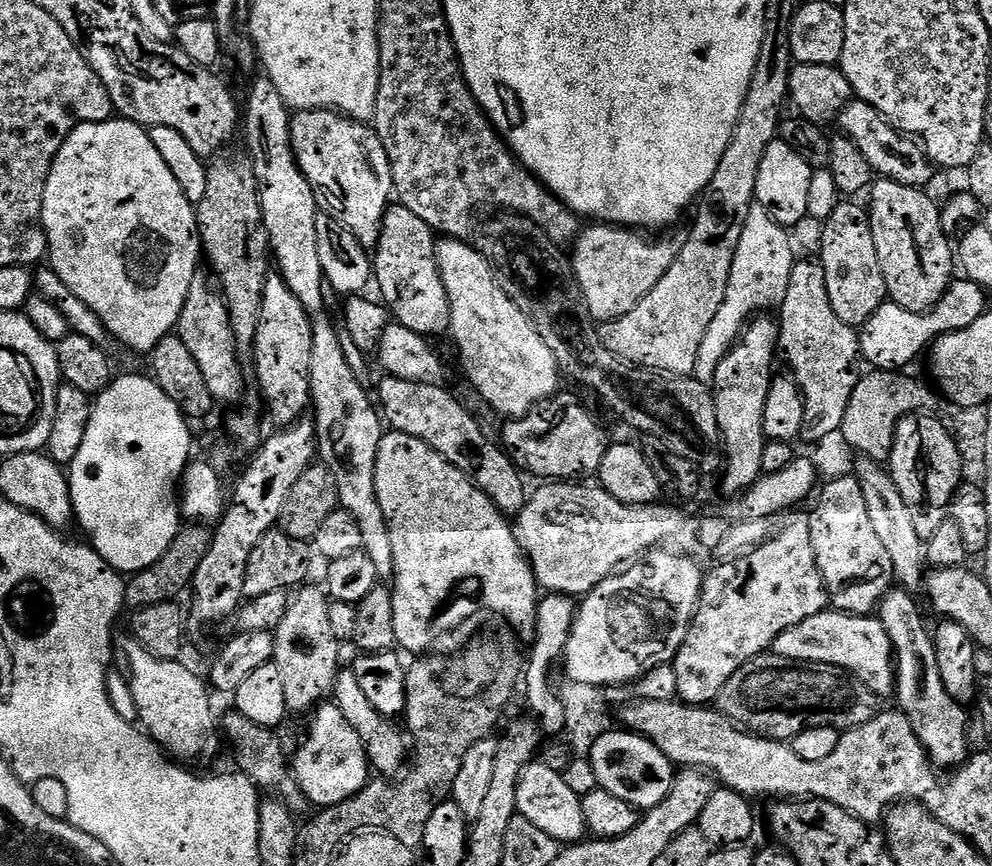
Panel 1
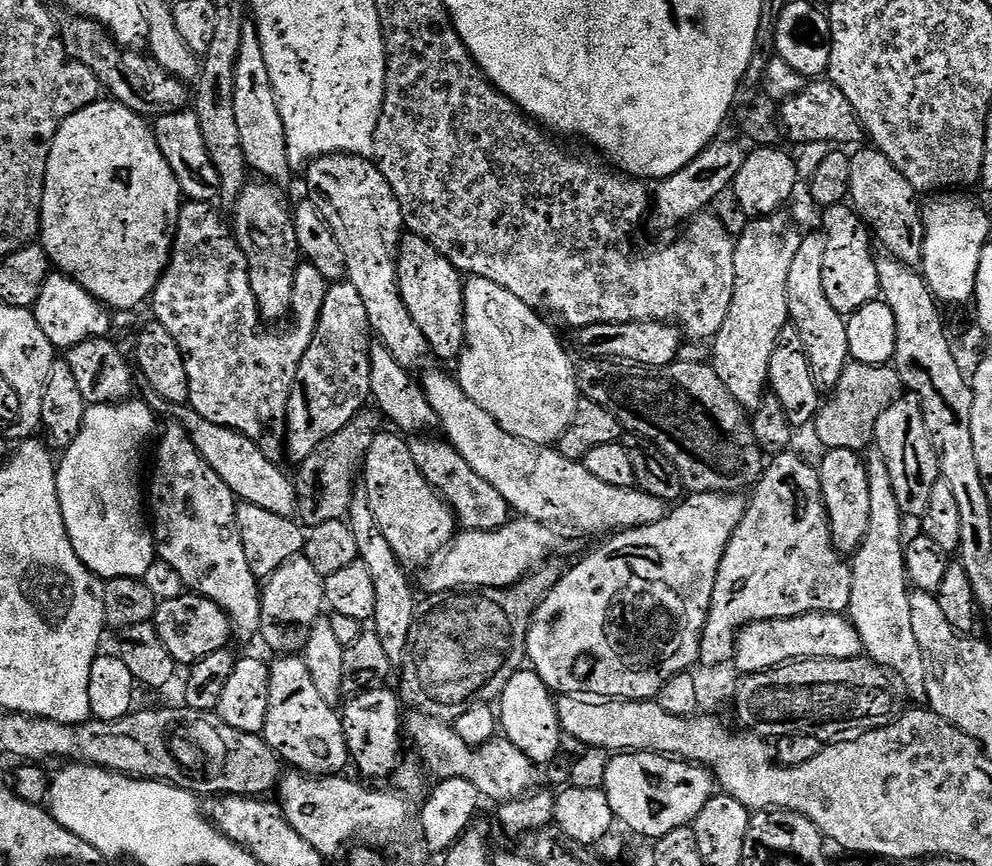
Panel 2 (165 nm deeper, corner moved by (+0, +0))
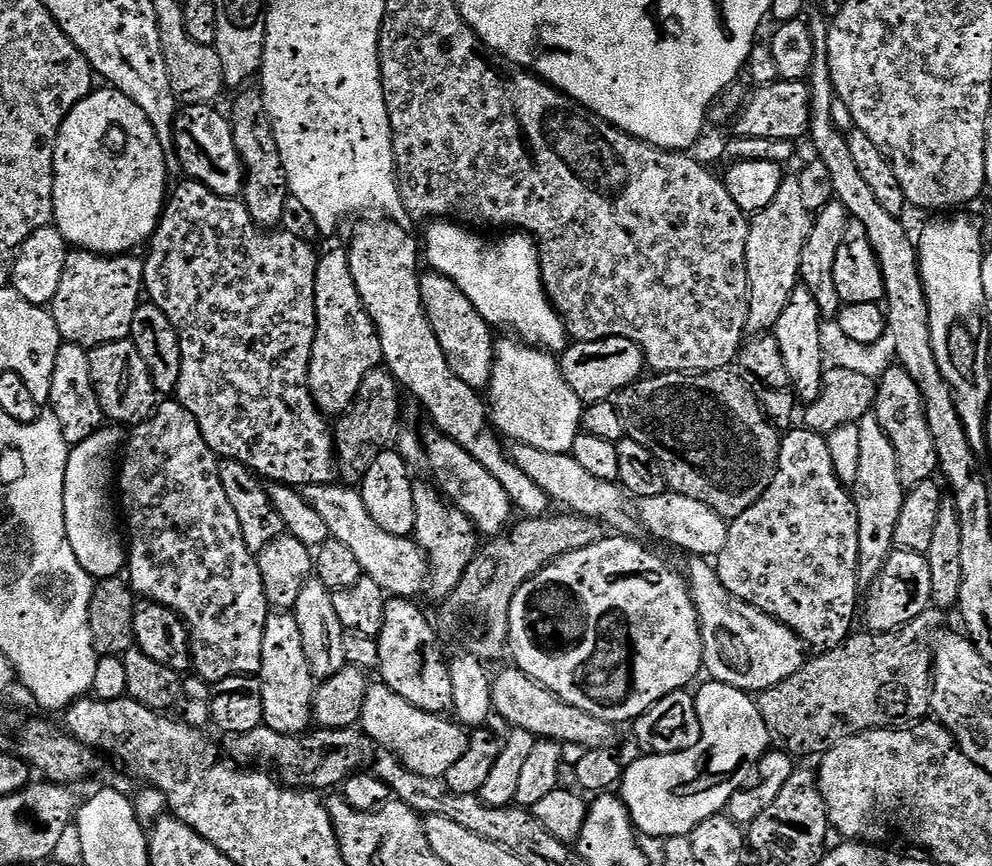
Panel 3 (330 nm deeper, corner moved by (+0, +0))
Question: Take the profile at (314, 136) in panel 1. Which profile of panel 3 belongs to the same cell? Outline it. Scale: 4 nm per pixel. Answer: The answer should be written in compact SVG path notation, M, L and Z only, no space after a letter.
M368 218L360 223L364 222L365 224L357 226L356 233L352 236L352 245L347 245L346 251L350 258L350 274L354 274L354 286L358 286L362 306L370 314L380 339L384 355L383 367L388 369L390 375L396 379L397 384L407 395L409 392L428 411L429 418L433 420L431 423L437 431L466 450L475 462L484 466L502 484L517 513L522 512L520 514L525 517L547 517L550 512L548 495L538 486L534 486L534 482L530 482L530 478L526 478L522 470L518 470L518 466L506 448L504 452L502 444L504 442L490 423L490 408L485 397L477 389L466 386L466 382L462 382L462 378L458 378L454 370L450 370L450 362L446 362L446 354L442 354L442 346L438 346L438 338L434 338L434 330L422 306L420 293L422 272L421 269L416 269L416 263L419 260L421 263L422 256L418 251L417 237L415 240L401 223L387 218Z

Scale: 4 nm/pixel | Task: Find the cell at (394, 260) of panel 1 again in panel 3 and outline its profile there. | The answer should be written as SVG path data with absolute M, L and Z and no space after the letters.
M425 271L420 277L420 293L424 313L434 330L434 338L438 338L438 346L442 346L442 354L446 354L446 362L450 362L450 370L454 370L466 386L487 389L496 357L493 325L486 323L482 314L474 310L474 302L470 302L470 298L466 298L466 294L462 294L462 290L442 274Z

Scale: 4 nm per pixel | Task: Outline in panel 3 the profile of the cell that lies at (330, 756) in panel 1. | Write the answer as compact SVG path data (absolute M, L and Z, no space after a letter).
M276 610L269 615L262 638L262 666L258 679L262 686L263 727L278 730L278 734L294 734L295 736L309 731L313 723L312 696L316 693L317 681L310 670L310 662L306 662L306 650L302 650L302 630L298 630L298 622L291 611Z

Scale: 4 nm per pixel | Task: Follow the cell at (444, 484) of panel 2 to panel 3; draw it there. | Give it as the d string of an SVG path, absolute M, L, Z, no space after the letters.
M413 483L414 530L412 536L428 558L430 592L436 600L447 601L460 582L465 579L468 567L475 559L482 540L477 528L462 510L453 507L435 487L429 483Z

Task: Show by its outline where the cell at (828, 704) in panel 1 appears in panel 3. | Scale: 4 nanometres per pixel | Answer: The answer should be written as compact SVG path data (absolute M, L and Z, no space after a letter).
M933 606L894 632L864 630L861 636L853 634L836 648L821 651L813 660L811 657L793 676L778 682L778 686L759 693L762 722L766 722L766 730L773 741L793 757L816 758L829 752L838 742L860 732L869 732L871 728L902 728L923 721L932 707L932 628L943 629L944 616L941 609Z

